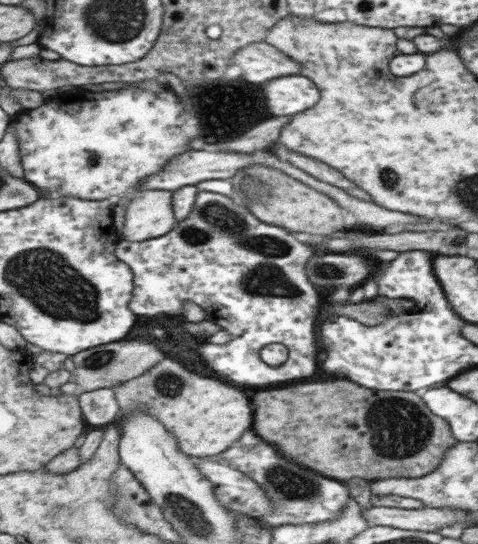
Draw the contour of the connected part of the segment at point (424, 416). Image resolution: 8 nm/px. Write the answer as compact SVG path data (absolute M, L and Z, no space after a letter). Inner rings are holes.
M346 378L312 379L286 389L260 391L254 395L254 409L258 409L254 432L263 441L274 445L281 455L296 464L343 482L352 477L361 477L368 482L394 477L416 480L435 471L442 463L446 450L459 442L449 424L433 414L422 401L420 393L374 391Z

